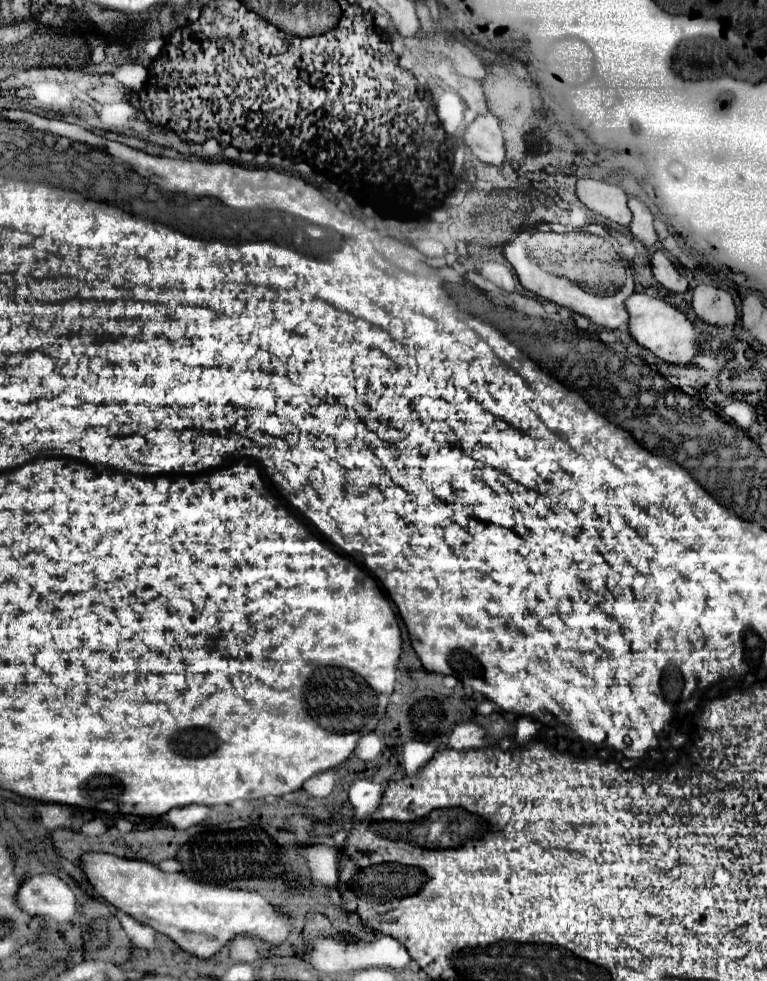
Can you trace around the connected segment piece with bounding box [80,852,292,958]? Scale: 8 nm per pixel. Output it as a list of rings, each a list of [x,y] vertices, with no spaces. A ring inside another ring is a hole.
[[[86,852],[80,868],[92,888],[112,906],[132,916],[144,926],[170,936],[186,952],[200,958],[214,956],[228,940],[238,934],[252,934],[270,944],[280,944],[290,934],[290,920],[282,916],[258,892],[206,886],[190,880],[182,872],[162,872],[158,866],[140,860],[118,858],[114,854]]]

